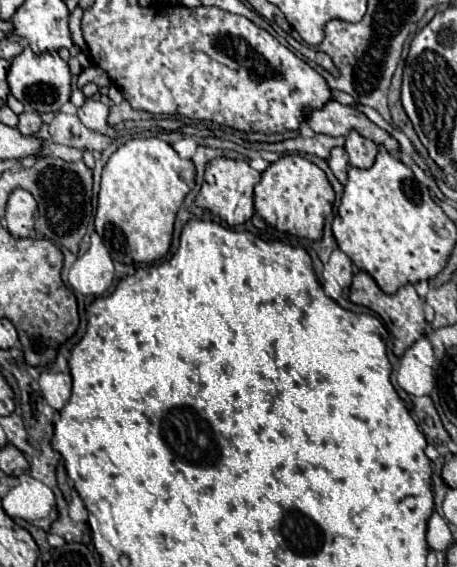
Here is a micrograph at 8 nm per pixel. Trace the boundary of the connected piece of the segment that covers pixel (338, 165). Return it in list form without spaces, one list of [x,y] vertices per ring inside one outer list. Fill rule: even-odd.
[[[332,148],[332,156],[328,160],[330,170],[340,180],[340,184],[346,184],[346,172],[348,172],[348,154],[344,148]]]

